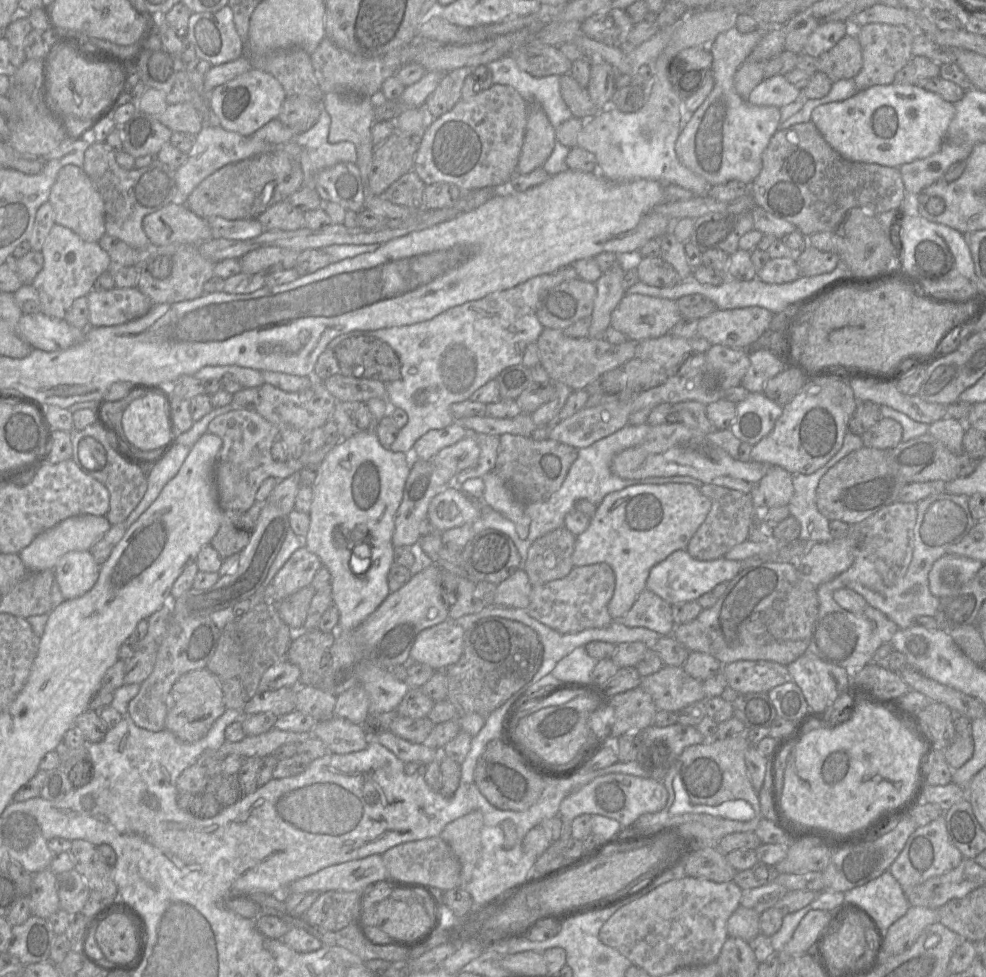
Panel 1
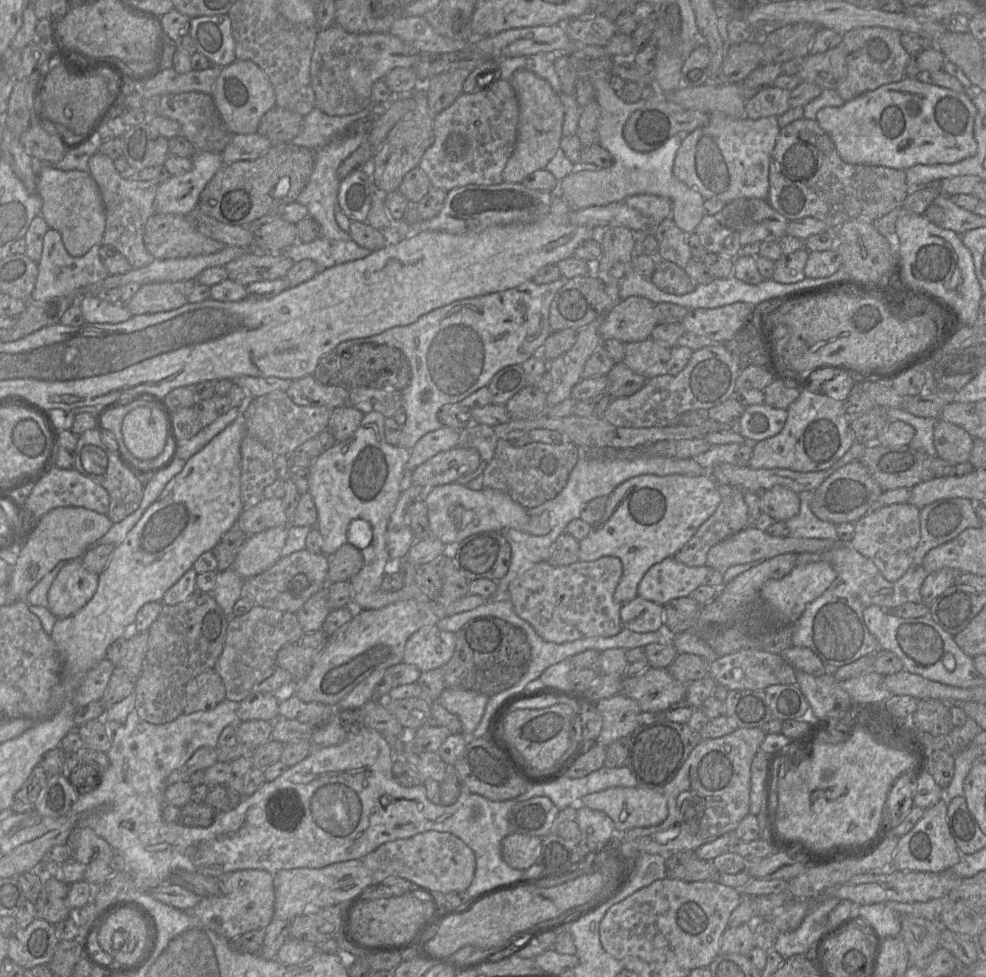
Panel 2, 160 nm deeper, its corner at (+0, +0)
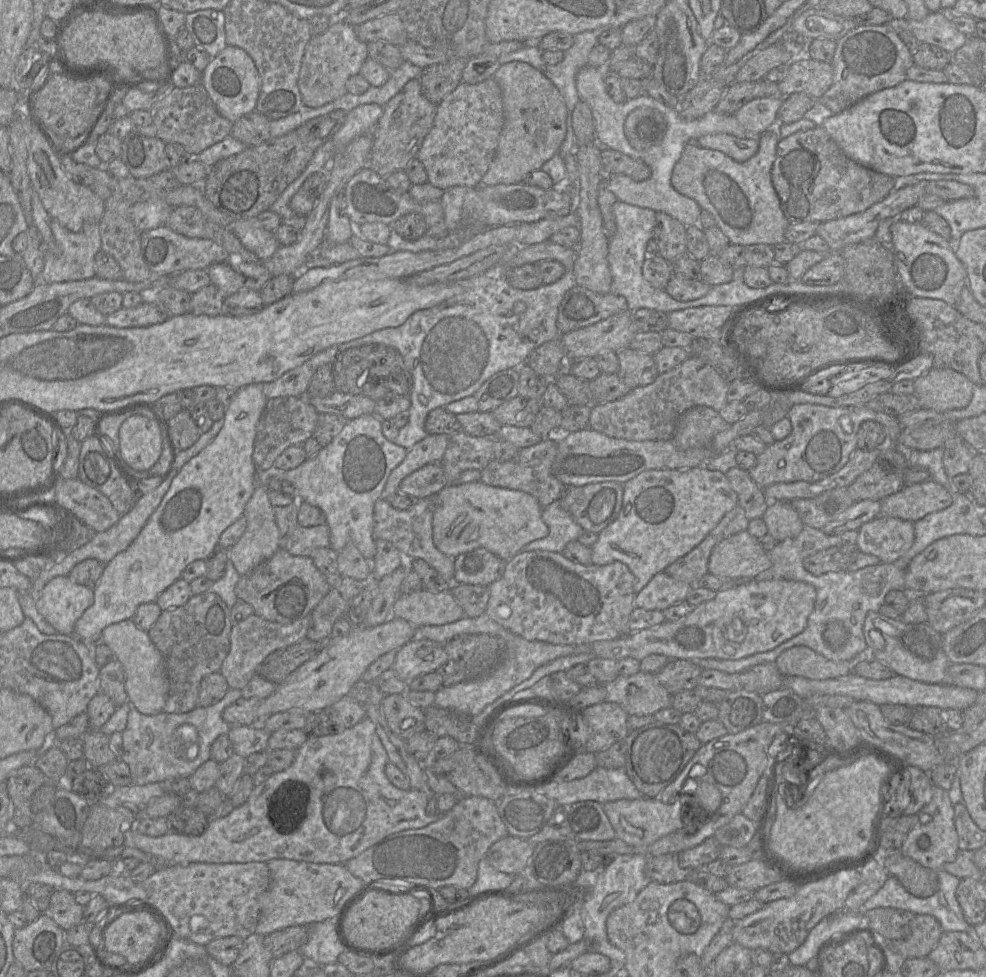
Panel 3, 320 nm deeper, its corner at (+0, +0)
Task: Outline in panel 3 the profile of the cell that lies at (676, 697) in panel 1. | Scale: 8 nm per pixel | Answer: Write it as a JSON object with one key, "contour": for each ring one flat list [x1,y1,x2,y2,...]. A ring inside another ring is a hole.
{"contour":[[638,673,631,676,617,676,615,680,602,684,606,690,606,701,618,704,629,716,654,715,672,706,671,695,656,679,655,674]]}

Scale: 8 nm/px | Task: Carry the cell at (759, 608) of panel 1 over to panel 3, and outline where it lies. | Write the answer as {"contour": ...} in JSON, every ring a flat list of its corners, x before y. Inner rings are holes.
{"contour":[[837,545,808,556,804,559,803,566,814,576,829,572,847,571,859,553,856,545]]}

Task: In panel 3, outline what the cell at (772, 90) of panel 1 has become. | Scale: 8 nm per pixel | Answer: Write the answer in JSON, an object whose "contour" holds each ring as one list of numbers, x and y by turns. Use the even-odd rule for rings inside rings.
{"contour":[[783,97,754,98,743,105,734,116,748,134,760,136,768,130,774,130,777,114]]}

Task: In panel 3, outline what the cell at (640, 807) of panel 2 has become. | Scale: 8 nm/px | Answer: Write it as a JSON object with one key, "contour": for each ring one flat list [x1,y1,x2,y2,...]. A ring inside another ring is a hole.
{"contour":[[685,795,672,804,665,804,658,798,642,797,635,800,621,799,602,805,612,825,616,838,633,846,650,845,658,839,683,828,682,806]]}

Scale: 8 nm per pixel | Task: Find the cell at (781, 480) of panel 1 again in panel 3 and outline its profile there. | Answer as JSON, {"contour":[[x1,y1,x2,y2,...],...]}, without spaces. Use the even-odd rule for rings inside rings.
{"contour":[[771,501,762,518,768,533,777,542,798,536,804,527,789,501]]}

